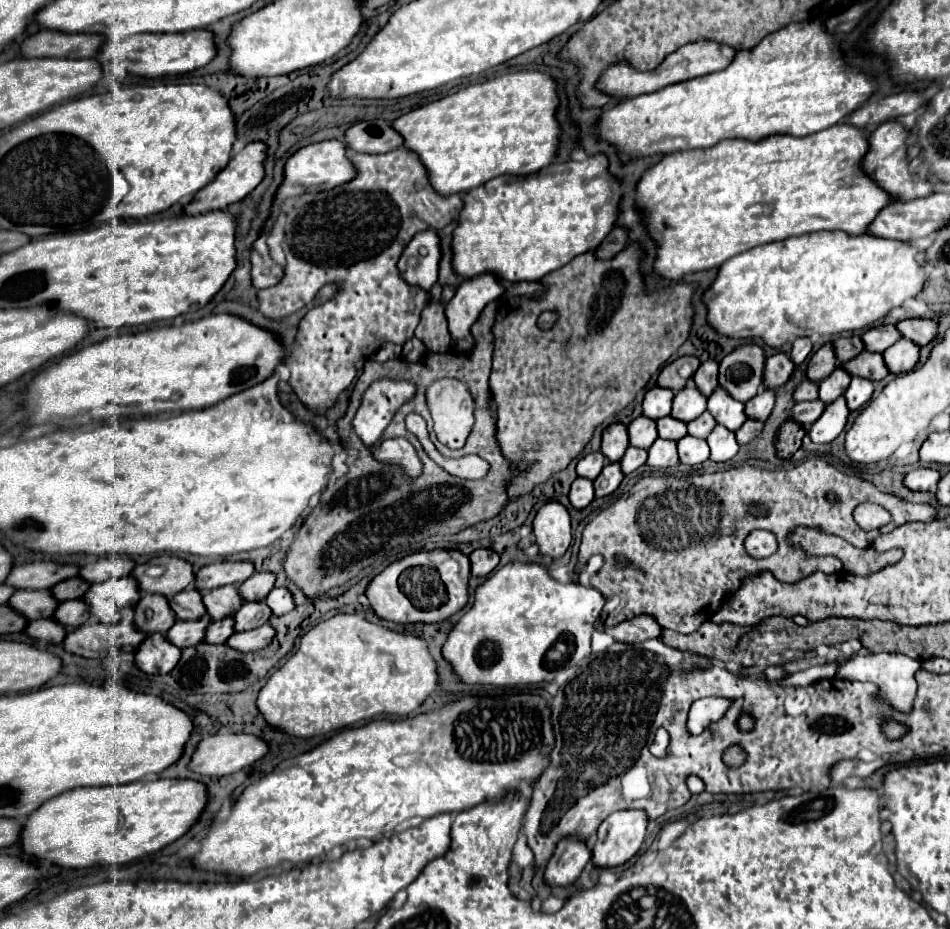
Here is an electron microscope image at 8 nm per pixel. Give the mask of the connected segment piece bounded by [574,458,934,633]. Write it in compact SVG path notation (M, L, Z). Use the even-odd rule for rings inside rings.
M809 458L804 460L798 467L792 467L788 471L766 471L750 465L734 467L728 471L718 471L718 473L694 473L686 477L690 487L686 487L684 493L684 483L682 479L670 479L670 495L668 495L668 477L642 477L626 495L622 495L616 503L612 503L608 509L598 513L582 533L582 543L578 551L578 563L576 563L576 573L584 569L588 559L592 555L602 555L604 565L600 571L592 577L592 585L610 601L614 595L620 597L620 605L608 613L604 625L612 627L616 623L622 623L626 619L632 619L636 615L652 615L656 623L662 629L672 629L676 633L692 633L700 627L702 621L710 619L716 607L726 601L730 593L736 593L742 585L742 579L754 577L762 571L770 571L776 575L780 583L796 583L802 577L812 575L814 571L822 573L836 573L840 571L842 563L840 559L832 555L814 555L810 561L796 561L796 549L788 543L788 535L794 527L816 527L828 535L838 535L852 543L858 549L866 549L872 545L872 541L882 535L890 533L894 527L908 523L908 521L930 521L934 519L934 509L930 505L920 505L920 503L906 503L898 499L896 495L888 495L878 491L872 483L862 481L858 477L850 477L834 469L824 458ZM834 491L840 497L838 505L828 503L826 493ZM872 501L882 505L886 511L892 515L892 523L886 527L880 527L876 531L862 531L856 521L852 519L852 511L856 505ZM752 505L764 507L766 515L752 515ZM754 529L766 529L772 531L778 539L778 551L770 555L768 559L754 559L746 553L744 549L744 539L750 531ZM624 555L630 565L626 569L616 567L614 557Z

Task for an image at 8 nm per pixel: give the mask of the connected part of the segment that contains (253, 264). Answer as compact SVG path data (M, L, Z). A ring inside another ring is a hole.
M258 237L250 249L250 283L256 289L266 289L282 279L282 267L276 265L270 255L264 237Z

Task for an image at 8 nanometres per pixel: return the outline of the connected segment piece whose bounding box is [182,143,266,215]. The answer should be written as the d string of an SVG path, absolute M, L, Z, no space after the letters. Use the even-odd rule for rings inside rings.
M250 143L246 145L236 157L230 159L226 169L222 169L214 181L210 181L204 189L200 189L190 203L182 207L184 215L202 215L208 211L220 211L226 209L228 205L244 199L264 177L264 159L266 159L266 145L264 143Z

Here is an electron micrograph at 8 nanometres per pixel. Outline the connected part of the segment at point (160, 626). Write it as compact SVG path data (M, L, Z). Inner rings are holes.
M144 595L134 607L134 627L146 635L166 633L174 621L176 617L168 611L168 599L162 595Z

